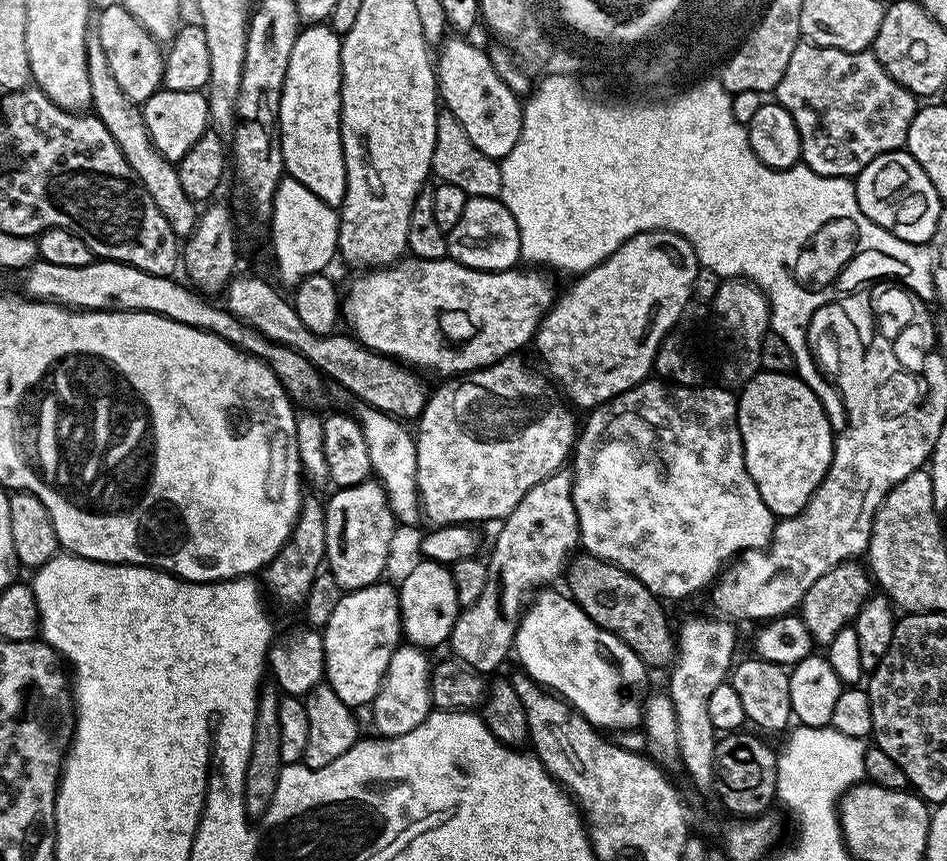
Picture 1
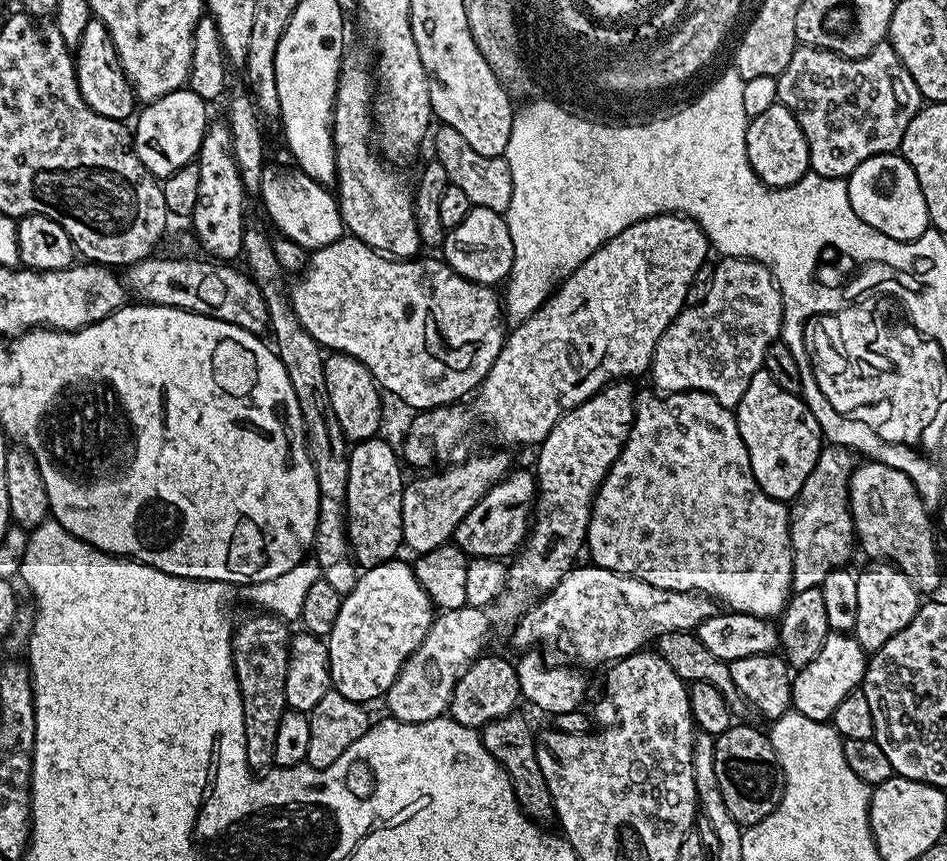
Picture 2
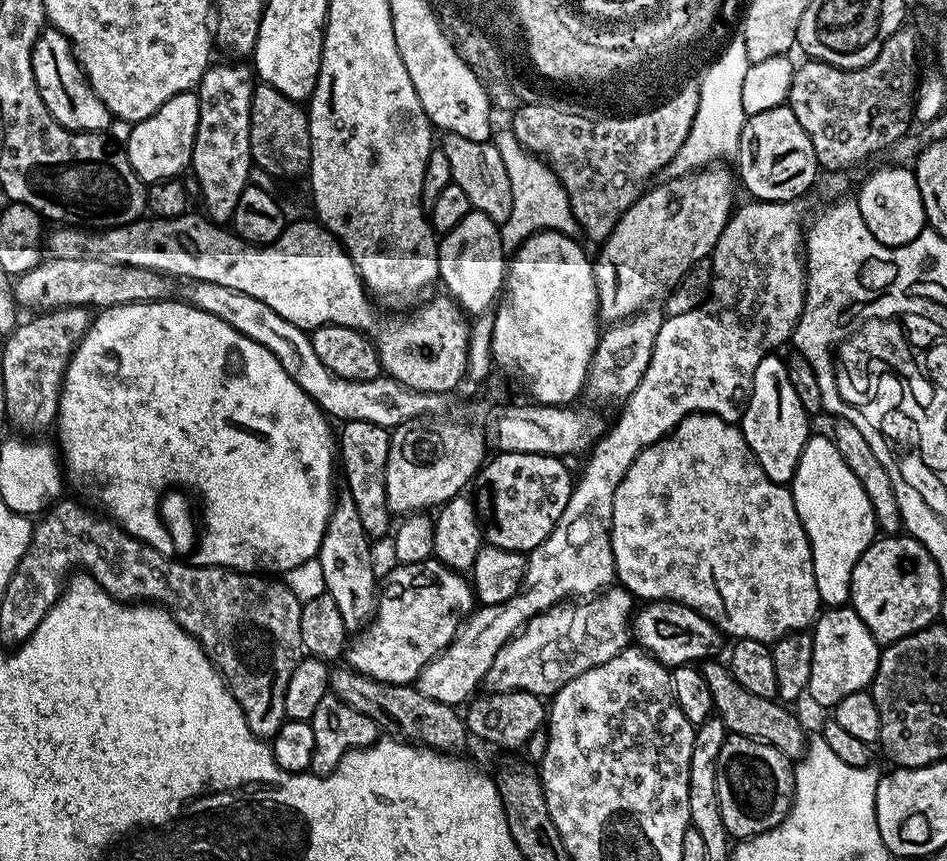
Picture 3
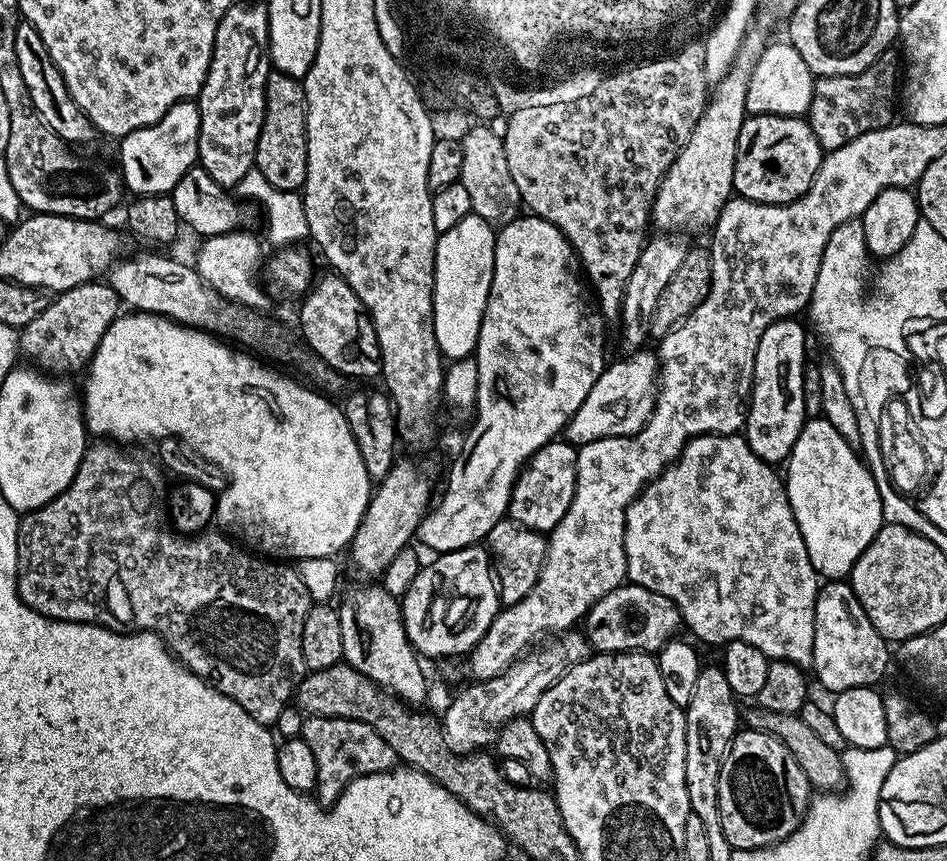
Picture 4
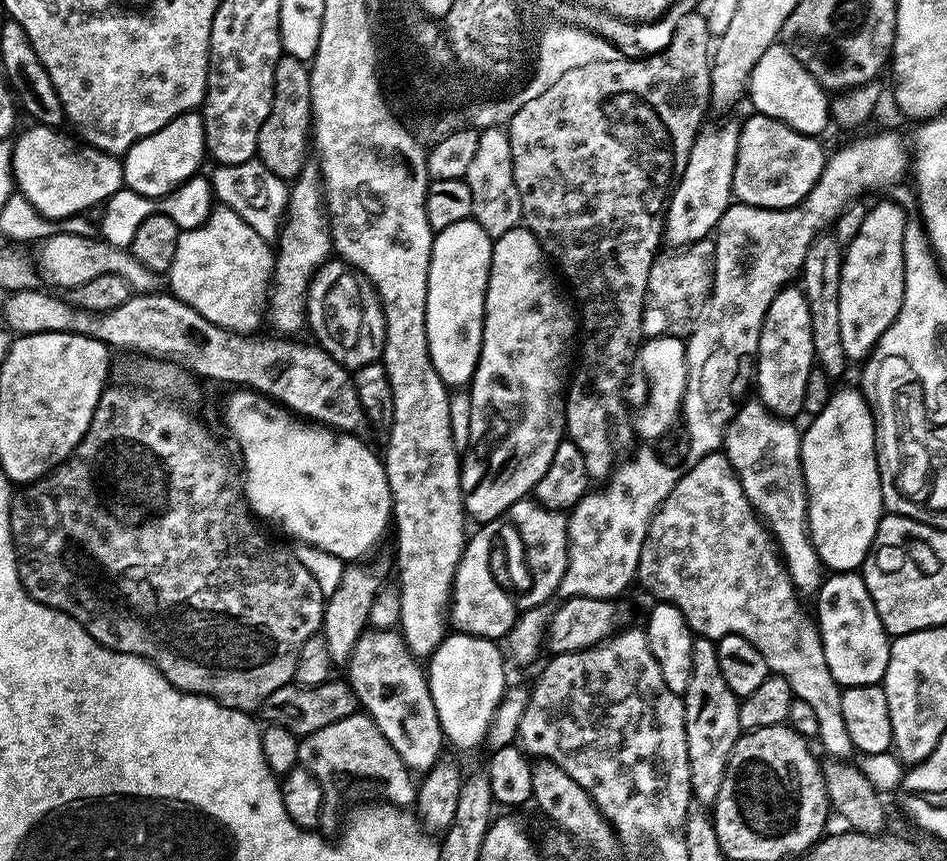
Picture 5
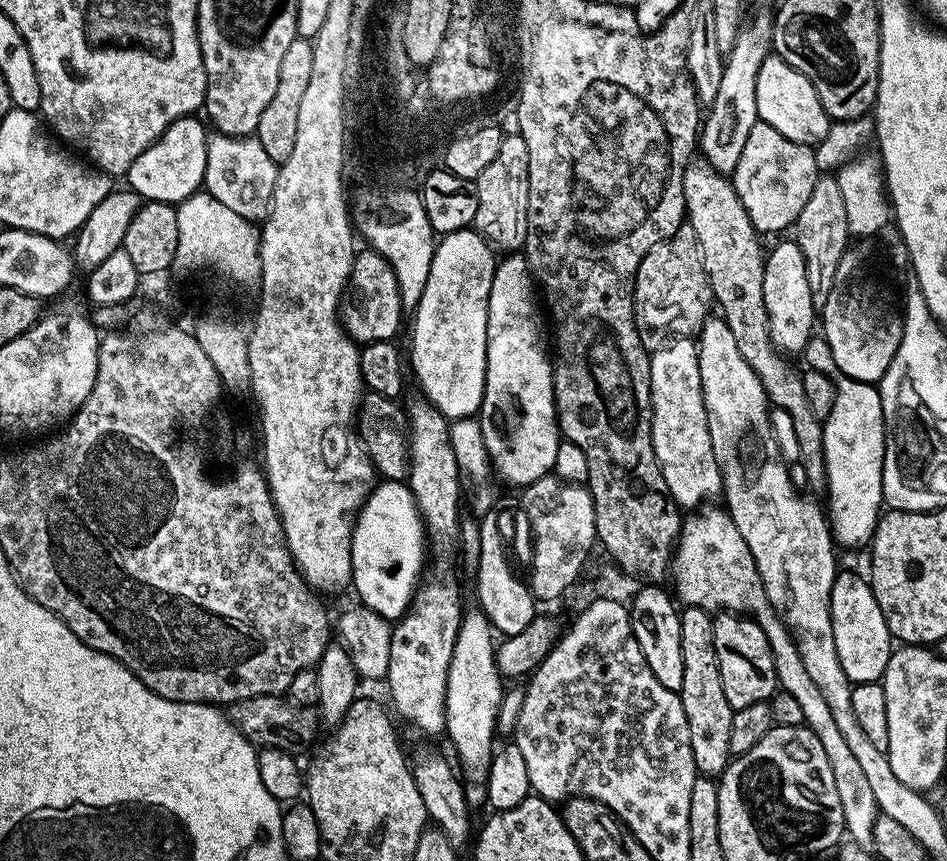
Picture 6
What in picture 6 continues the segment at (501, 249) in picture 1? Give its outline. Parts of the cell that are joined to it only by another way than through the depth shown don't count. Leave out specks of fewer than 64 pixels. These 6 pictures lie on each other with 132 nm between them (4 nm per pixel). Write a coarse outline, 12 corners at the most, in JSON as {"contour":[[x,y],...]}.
{"contour":[[445,232],[412,372],[449,421],[479,413],[494,249]]}

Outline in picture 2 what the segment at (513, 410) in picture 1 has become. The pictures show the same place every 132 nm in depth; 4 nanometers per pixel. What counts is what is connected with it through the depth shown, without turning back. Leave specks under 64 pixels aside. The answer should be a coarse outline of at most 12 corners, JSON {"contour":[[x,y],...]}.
{"contour":[[507,451],[421,475],[402,498],[412,554],[449,543],[509,475]]}

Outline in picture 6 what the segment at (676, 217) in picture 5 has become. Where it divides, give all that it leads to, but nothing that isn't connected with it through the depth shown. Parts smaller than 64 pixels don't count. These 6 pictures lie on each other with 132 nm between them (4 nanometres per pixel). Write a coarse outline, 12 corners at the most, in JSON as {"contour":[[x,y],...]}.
{"contour":[[773,13],[741,27],[698,152],[731,174],[760,120],[758,70],[772,52]]}

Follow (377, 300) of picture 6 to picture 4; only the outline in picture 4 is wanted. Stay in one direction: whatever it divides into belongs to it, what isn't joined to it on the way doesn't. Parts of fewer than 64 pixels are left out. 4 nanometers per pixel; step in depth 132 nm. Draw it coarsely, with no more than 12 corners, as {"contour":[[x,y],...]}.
{"contour":[[341,276],[313,283],[300,332],[345,378],[379,377],[372,316]]}

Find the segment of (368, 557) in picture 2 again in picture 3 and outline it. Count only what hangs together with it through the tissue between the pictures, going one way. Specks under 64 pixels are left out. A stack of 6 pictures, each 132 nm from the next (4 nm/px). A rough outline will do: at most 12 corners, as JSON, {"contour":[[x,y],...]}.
{"contour":[[346,420],[338,460],[370,538],[387,537],[389,429]]}

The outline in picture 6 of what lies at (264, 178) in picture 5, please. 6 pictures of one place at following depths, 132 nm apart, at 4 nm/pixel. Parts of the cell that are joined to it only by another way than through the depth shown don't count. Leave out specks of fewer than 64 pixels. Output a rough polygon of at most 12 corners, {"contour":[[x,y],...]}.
{"contour":[[252,136],[208,138],[203,187],[263,222],[277,167]]}

